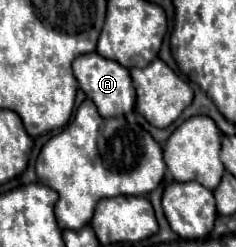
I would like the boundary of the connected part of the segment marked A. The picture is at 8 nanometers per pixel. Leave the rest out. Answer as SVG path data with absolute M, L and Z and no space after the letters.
M86 53L86 55L76 57L72 67L74 67L74 77L76 77L80 89L86 93L88 99L94 101L100 115L104 115L104 117L120 117L120 115L126 115L126 113L130 113L134 109L136 89L132 85L128 69L124 69L120 63L104 59L98 53Z

